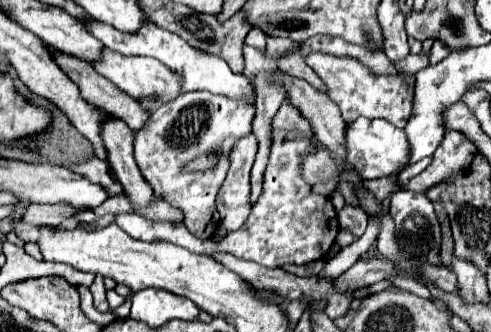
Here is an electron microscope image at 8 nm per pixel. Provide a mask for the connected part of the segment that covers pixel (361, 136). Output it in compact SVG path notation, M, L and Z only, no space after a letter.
M358 118L352 122L352 126L346 126L346 150L348 150L348 162L354 166L362 178L384 178L384 176L396 176L400 174L410 158L410 142L404 134L404 130L398 130L390 122L382 118Z

